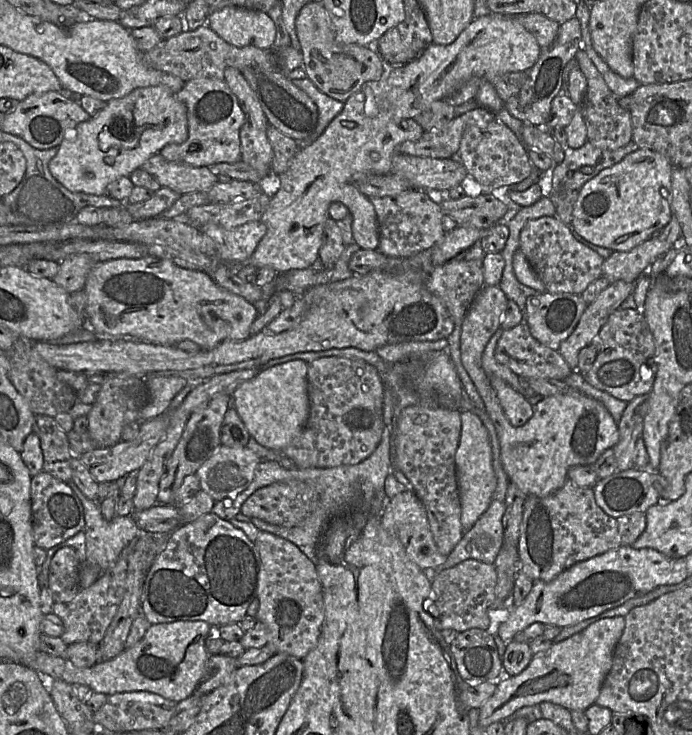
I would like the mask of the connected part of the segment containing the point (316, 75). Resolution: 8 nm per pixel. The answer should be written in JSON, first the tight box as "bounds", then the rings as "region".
{"bounds":[296,2,388,102],"region":[[[321,2],[305,4],[296,18],[296,33],[303,55],[303,68],[313,84],[323,93],[345,102],[369,81],[379,80],[388,65],[373,47],[342,43],[335,38],[335,27]]]}

